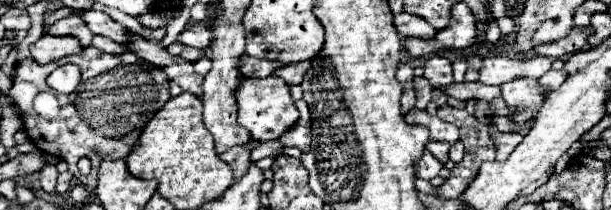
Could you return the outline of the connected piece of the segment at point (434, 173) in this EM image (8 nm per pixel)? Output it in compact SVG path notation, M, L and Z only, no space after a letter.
M426 149L424 157L420 157L420 161L416 163L416 177L434 179L434 177L438 177L440 171L442 171L442 163L438 159L434 159L432 153Z

